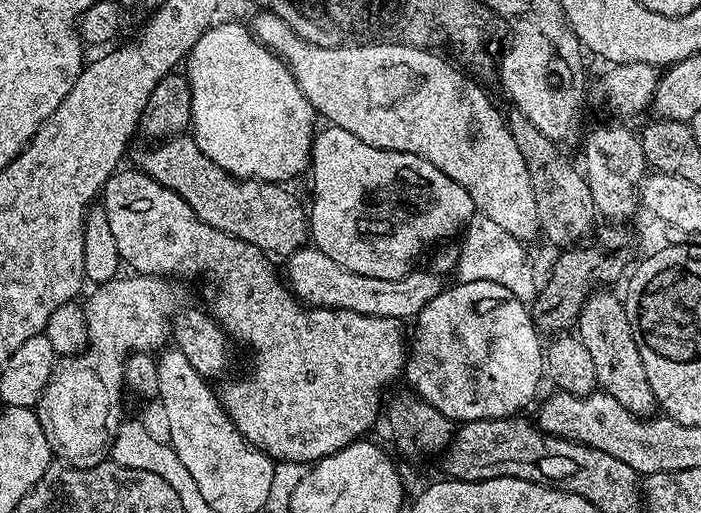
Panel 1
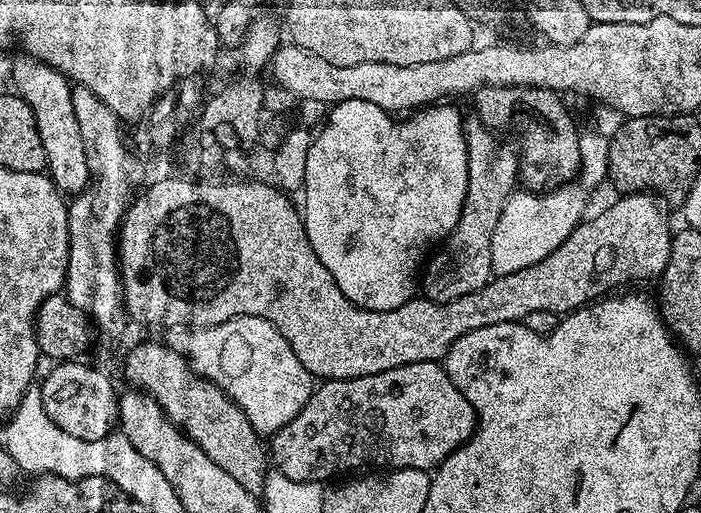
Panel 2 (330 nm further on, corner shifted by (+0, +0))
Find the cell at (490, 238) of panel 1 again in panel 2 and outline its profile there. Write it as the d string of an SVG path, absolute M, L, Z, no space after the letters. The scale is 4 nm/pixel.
M523 190L513 191L508 197L506 206L502 206L502 218L498 218L498 226L494 226L494 238L490 242L490 258L492 271L496 276L514 274L514 270L526 270L526 266L534 266L542 262L554 251L554 246L562 242L562 238L576 228L574 222L575 206L565 197L539 200Z

